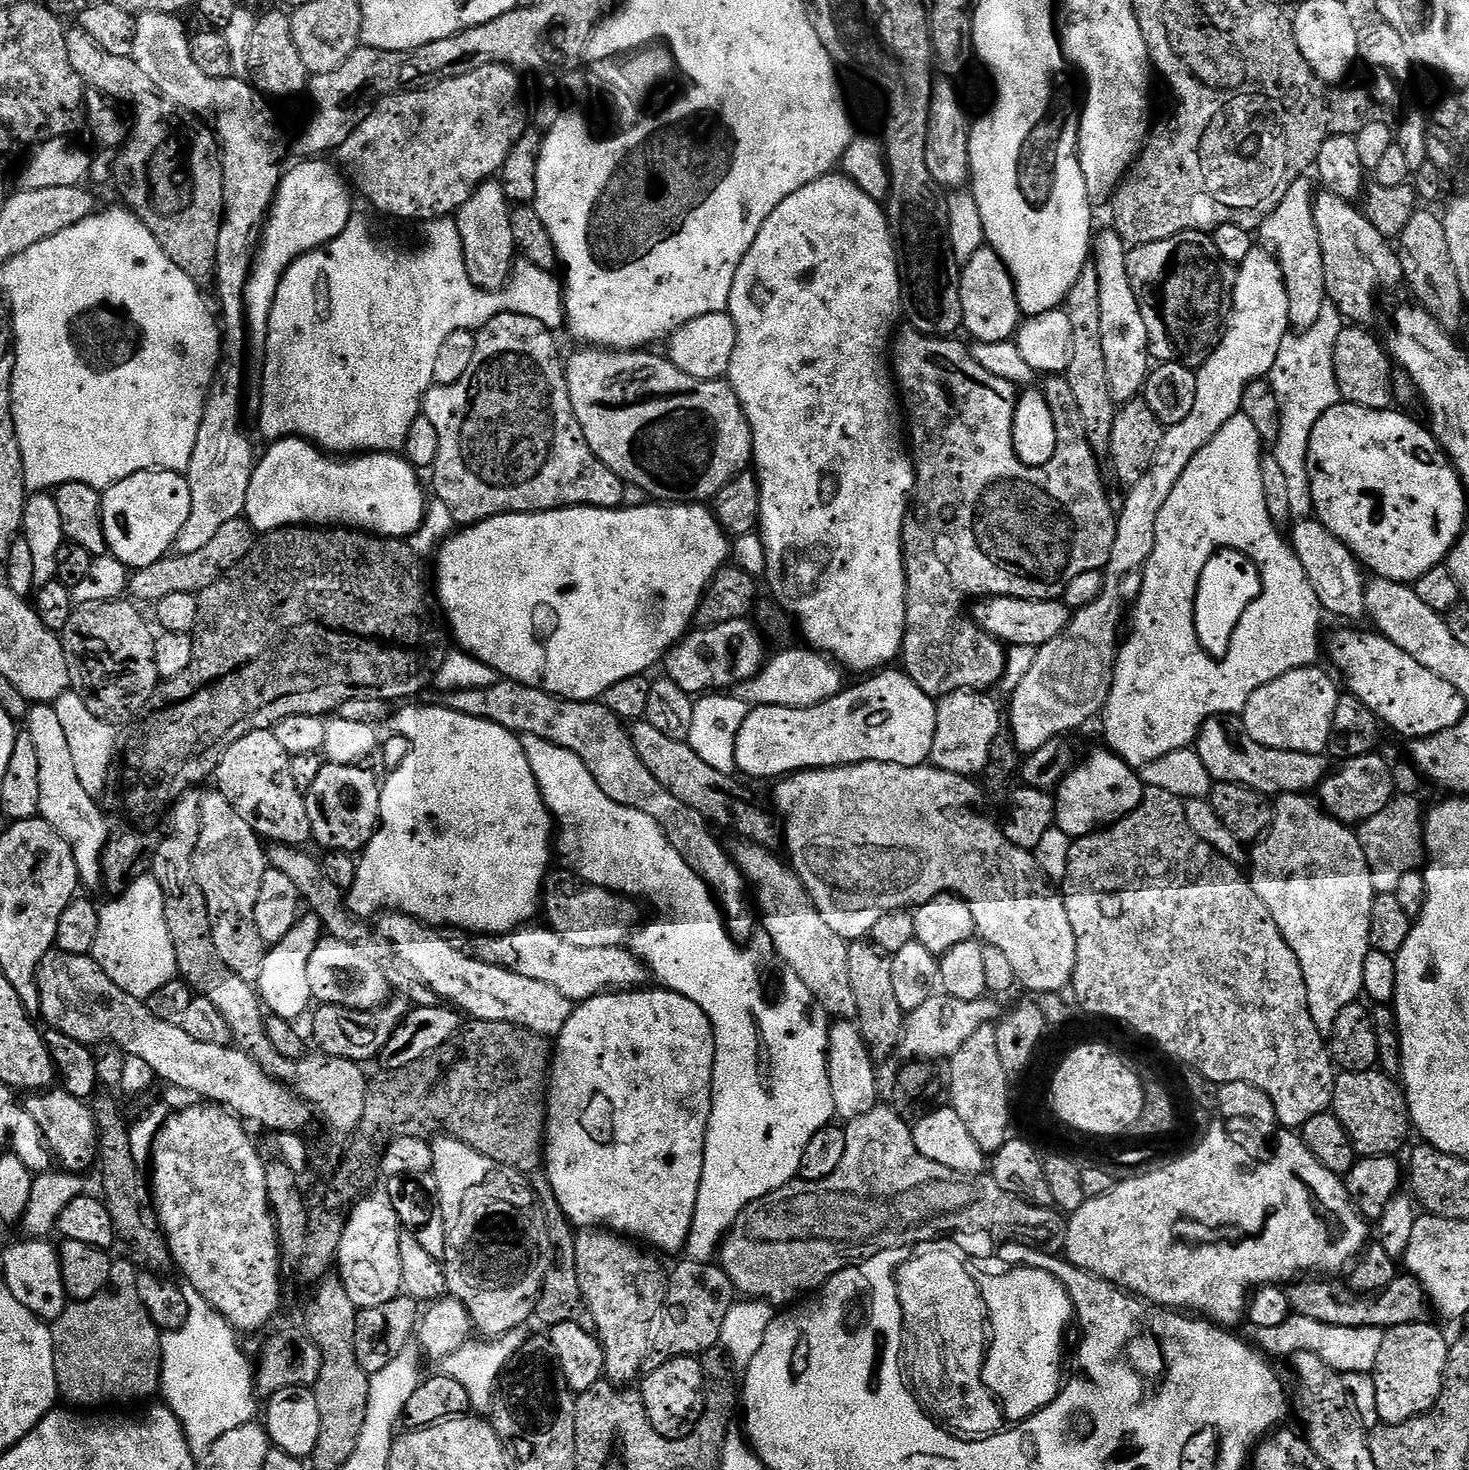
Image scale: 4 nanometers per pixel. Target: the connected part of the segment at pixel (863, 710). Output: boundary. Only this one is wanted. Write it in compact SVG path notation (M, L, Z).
M884 670L865 684L845 687L834 698L809 708L752 708L736 739L736 766L748 776L783 778L810 768L886 762L919 768L931 757L937 701L926 695L907 672Z

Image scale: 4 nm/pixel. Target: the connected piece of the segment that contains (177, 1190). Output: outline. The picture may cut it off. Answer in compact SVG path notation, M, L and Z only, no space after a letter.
M192 1102L189 1108L184 1108L181 1112L173 1111L168 1120L161 1127L159 1133L152 1144L150 1169L150 1187L152 1189L152 1199L156 1205L156 1217L160 1220L160 1227L164 1230L164 1237L168 1240L168 1248L172 1252L172 1263L182 1275L188 1279L187 1283L222 1318L235 1328L237 1333L256 1332L263 1324L268 1324L272 1320L272 1315L280 1308L280 1272L282 1273L280 1247L277 1244L276 1226L273 1220L271 1207L267 1202L266 1190L266 1170L264 1169L265 1157L260 1157L258 1149L252 1145L252 1140L248 1137L249 1129L227 1108L211 1102Z

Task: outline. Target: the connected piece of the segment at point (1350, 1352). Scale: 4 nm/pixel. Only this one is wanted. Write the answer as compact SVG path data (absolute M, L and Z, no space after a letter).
M1295 1314L1286 1318L1279 1326L1266 1326L1265 1328L1252 1328L1250 1340L1259 1351L1269 1358L1275 1356L1295 1357L1298 1352L1318 1354L1326 1366L1341 1374L1347 1372L1371 1373L1378 1362L1378 1349L1382 1346L1385 1329L1382 1328L1339 1328L1330 1326L1326 1322L1314 1322L1314 1318L1297 1316Z

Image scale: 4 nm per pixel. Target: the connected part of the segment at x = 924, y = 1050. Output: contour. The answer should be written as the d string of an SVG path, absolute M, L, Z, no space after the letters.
M934 994L918 1010L907 1013L904 1017L904 1028L901 1030L899 1055L905 1061L948 1060L984 1024L999 1021L1002 1011L992 998L978 1000L959 1000L947 994Z

